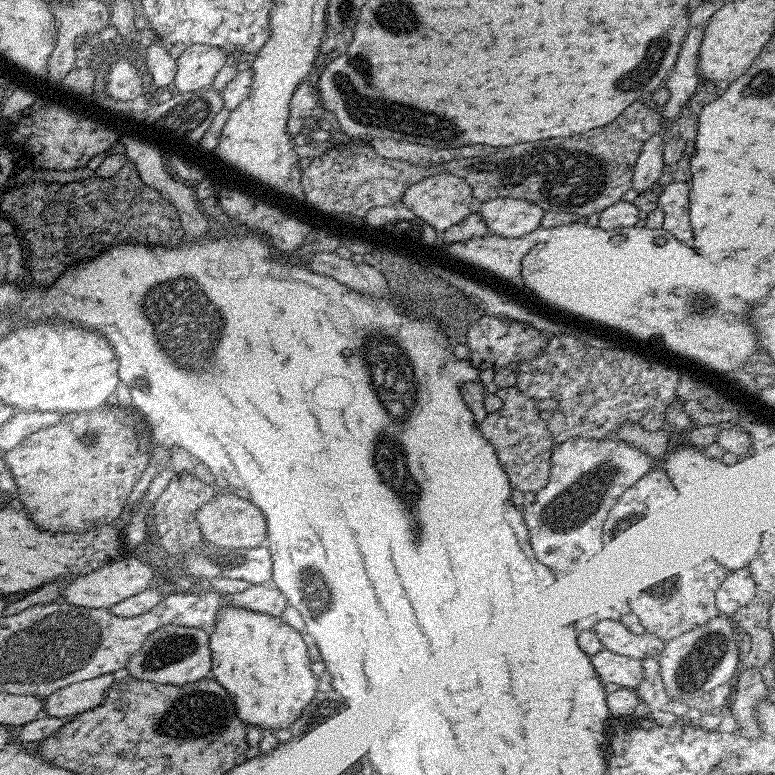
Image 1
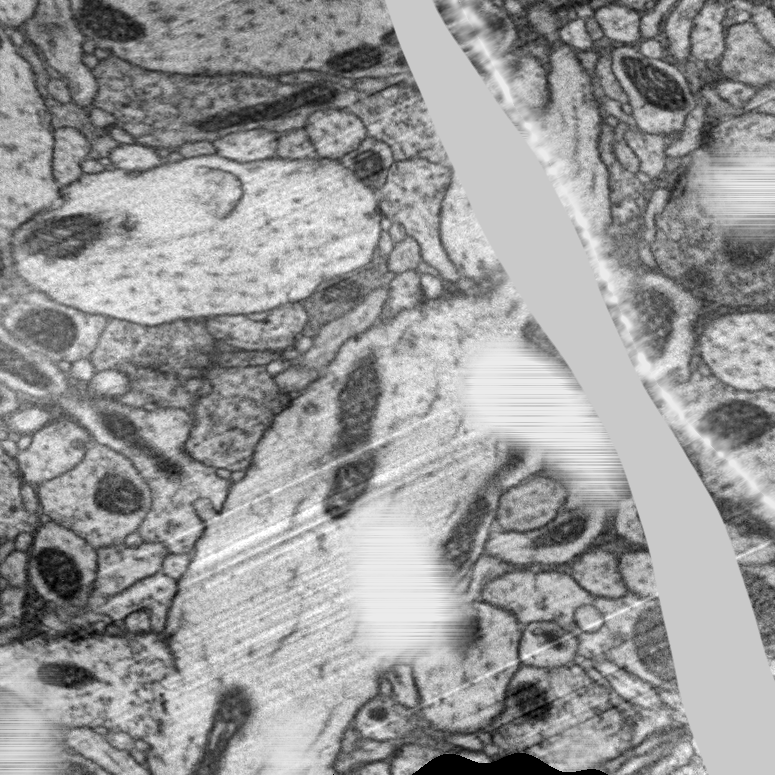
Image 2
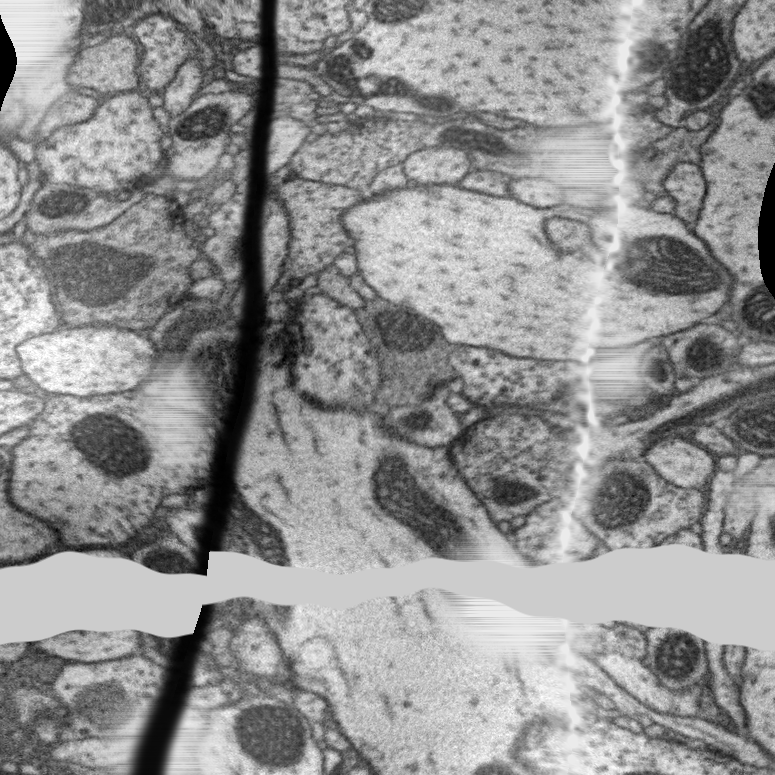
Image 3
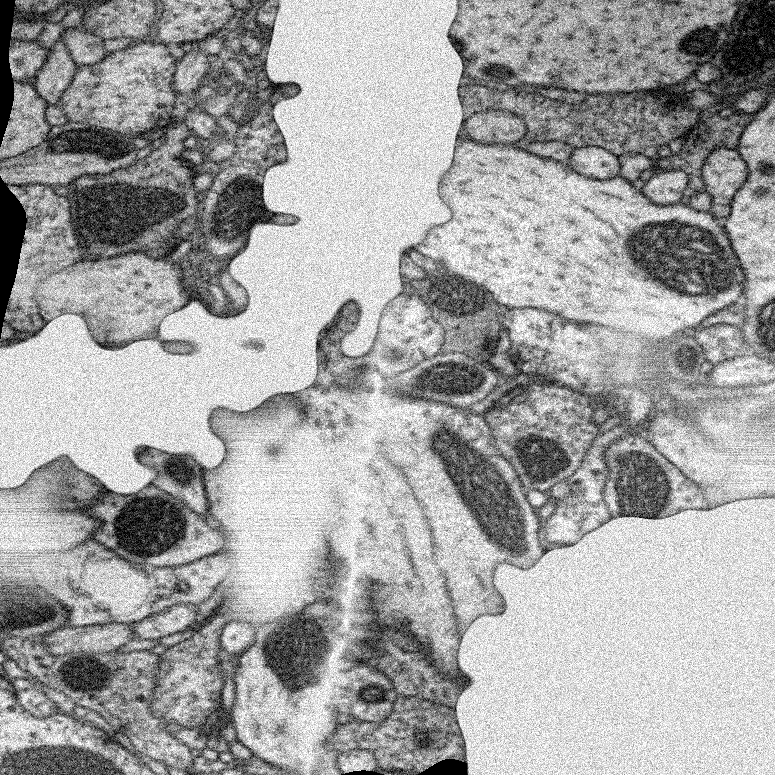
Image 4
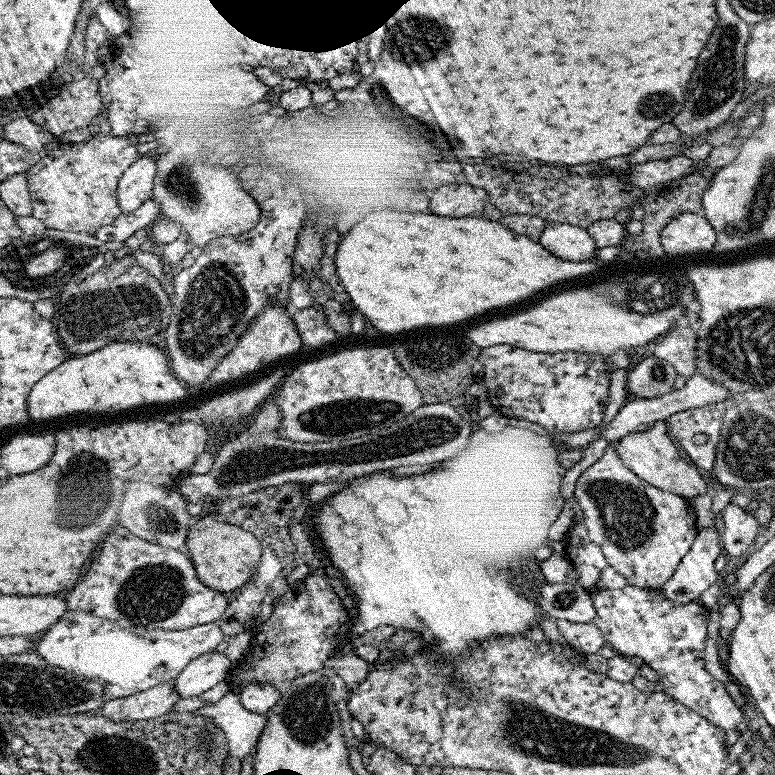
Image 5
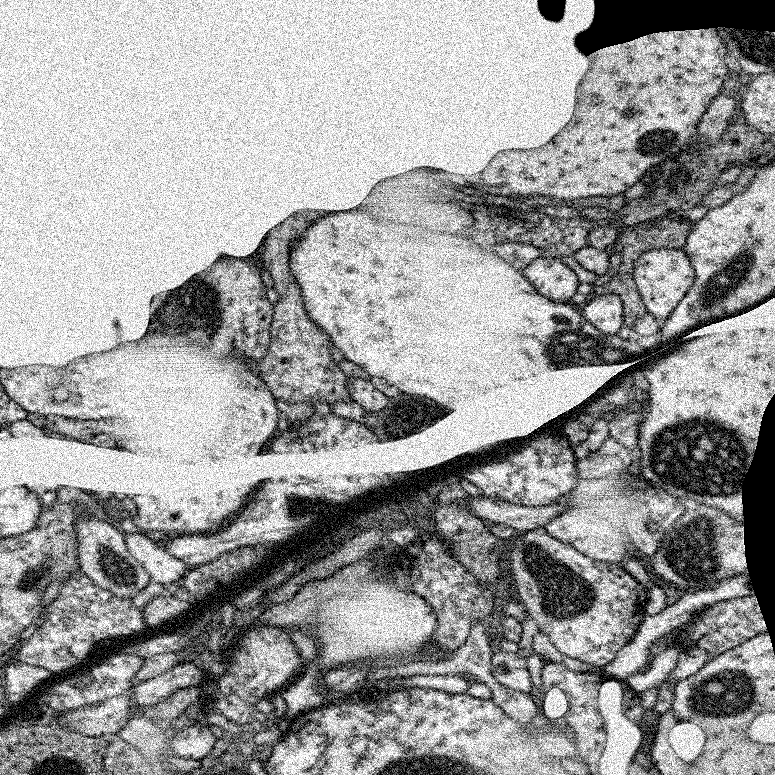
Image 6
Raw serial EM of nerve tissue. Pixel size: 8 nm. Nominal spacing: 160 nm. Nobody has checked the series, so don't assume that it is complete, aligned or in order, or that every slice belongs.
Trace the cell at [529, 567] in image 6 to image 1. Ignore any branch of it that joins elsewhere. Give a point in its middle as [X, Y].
[671, 585]

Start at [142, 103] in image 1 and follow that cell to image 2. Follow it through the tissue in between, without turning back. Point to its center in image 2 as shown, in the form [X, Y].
[649, 150]

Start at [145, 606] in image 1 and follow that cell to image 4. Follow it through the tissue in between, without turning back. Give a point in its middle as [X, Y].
[144, 525]

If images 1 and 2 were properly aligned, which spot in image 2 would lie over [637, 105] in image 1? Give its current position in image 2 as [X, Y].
[112, 53]

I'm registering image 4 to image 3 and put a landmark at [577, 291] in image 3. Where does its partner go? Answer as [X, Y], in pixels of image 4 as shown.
[613, 262]

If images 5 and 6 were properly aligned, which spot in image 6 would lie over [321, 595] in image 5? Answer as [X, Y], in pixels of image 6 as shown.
[257, 641]

